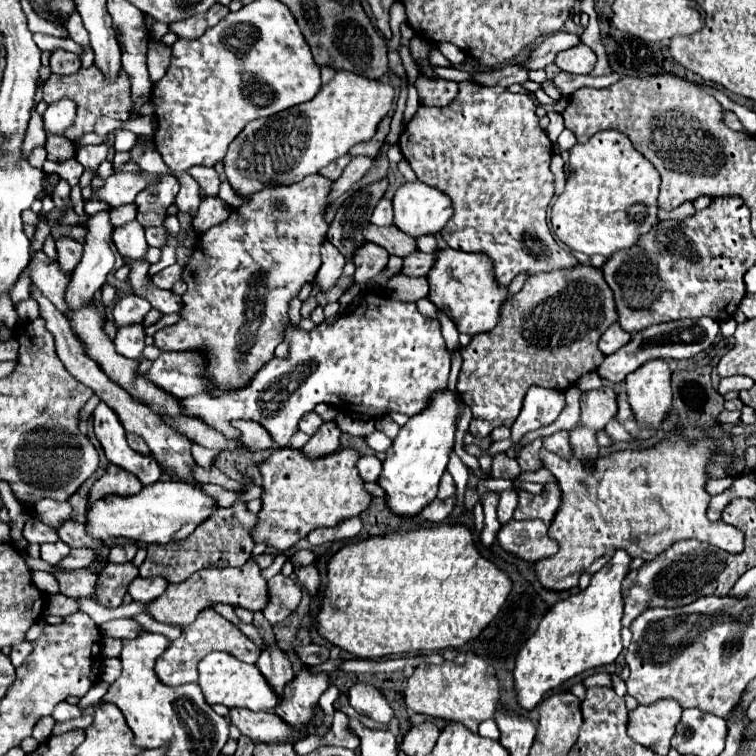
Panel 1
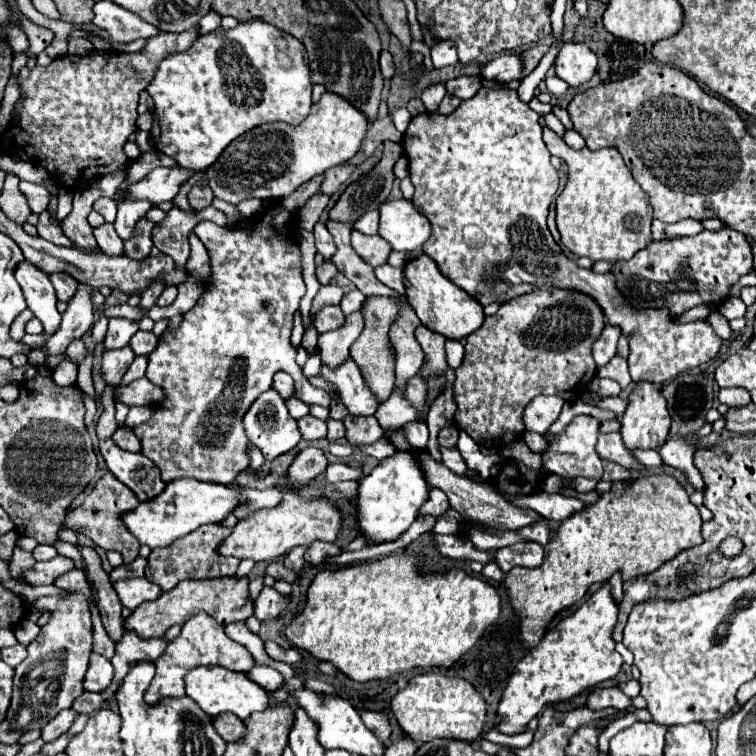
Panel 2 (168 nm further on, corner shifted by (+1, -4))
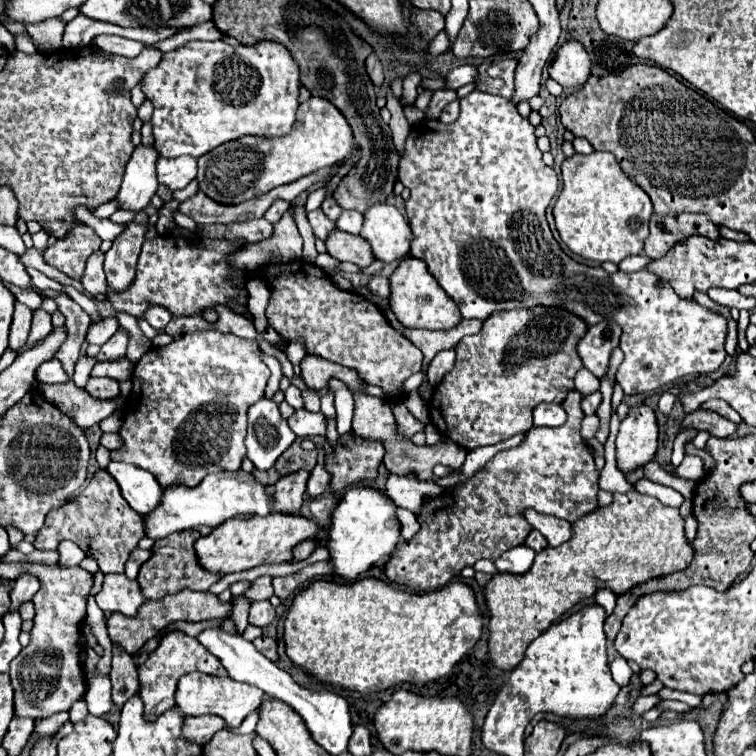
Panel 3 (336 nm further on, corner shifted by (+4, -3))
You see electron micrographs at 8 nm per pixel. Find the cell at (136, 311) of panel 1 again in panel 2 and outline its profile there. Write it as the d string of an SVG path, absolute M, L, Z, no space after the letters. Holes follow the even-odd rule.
M111 319L109 331L105 337L105 351L125 347L129 343L129 339L137 333L137 329L139 329L139 325L129 319Z

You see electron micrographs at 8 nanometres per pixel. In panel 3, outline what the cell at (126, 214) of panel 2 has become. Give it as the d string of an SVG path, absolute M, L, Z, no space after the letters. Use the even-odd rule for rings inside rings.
M138 146L126 164L126 174L122 188L116 196L120 210L140 212L150 204L150 198L158 190L158 180L154 176L158 152L154 146Z

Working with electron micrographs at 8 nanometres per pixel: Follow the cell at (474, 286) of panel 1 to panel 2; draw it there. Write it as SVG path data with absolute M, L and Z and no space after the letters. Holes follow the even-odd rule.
M425 253L415 255L407 263L403 273L405 273L405 295L409 297L409 305L417 313L421 325L443 335L445 339L457 339L457 341L465 339L469 333L479 329L479 325L483 323L483 307L463 289L445 279L429 255Z

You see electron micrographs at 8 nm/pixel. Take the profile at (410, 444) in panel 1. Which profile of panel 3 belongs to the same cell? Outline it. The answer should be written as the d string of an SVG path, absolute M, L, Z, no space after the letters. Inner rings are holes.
M356 486L348 490L338 508L332 514L330 542L328 550L332 556L334 572L346 580L354 580L358 574L364 574L370 566L384 562L400 542L400 522L396 518L398 506L392 498L378 488Z

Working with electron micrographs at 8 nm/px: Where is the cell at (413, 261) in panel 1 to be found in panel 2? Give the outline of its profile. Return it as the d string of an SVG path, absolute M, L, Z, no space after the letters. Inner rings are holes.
M381 265L381 267L375 267L375 277L377 277L377 281L381 281L383 285L387 285L387 287L391 287L391 289L395 289L397 293L405 293L405 285L403 285L403 281L405 281L405 277L403 277L403 269L401 267L391 267L391 265Z

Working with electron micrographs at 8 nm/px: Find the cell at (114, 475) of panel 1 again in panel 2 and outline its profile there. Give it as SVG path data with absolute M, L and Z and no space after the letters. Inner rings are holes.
M105 473L97 485L93 487L93 491L89 493L89 497L73 511L65 513L65 521L61 523L61 529L71 529L71 531L79 531L83 535L87 535L89 539L93 539L93 543L101 549L113 549L119 551L123 555L123 565L129 565L129 561L133 561L139 555L139 541L135 541L135 537L125 529L121 515L127 511L135 511L139 505L135 493L131 493L131 489L127 485L123 485L117 477L113 477L111 473Z

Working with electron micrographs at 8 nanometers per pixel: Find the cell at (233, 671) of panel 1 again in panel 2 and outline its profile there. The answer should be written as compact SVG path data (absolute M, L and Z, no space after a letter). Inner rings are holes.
M195 667L195 669L191 669L185 677L185 691L211 717L231 711L239 719L247 719L251 713L257 713L267 707L265 689L259 689L253 681L249 681L245 673L235 673L235 671L229 671L223 667Z

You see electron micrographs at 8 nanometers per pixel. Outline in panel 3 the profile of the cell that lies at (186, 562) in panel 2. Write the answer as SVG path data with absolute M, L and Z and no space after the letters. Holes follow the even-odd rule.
M186 530L186 532L174 532L166 538L154 542L152 556L142 564L140 574L138 574L138 584L146 598L164 598L168 594L176 594L182 588L208 590L212 584L216 584L222 578L216 572L208 572L206 568L200 566L196 550L194 550L194 542L200 536L202 536L200 532Z

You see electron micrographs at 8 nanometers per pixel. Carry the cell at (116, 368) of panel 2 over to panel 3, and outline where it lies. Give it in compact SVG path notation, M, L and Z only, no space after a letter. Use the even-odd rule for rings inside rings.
M92 376L86 384L86 390L94 396L94 398L116 398L120 394L120 384L114 378L108 376Z

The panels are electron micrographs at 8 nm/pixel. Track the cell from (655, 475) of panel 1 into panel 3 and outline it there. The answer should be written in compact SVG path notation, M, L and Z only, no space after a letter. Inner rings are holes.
M638 492L614 494L610 506L596 508L572 524L572 538L558 548L544 548L538 552L530 572L526 574L494 574L486 584L486 604L490 610L490 656L502 670L512 670L522 658L530 642L534 642L548 626L552 626L566 610L586 596L594 596L594 588L610 588L616 594L628 592L632 586L650 578L666 576L684 570L694 558L692 542L684 532L684 518L678 508L664 506L660 500L642 496Z

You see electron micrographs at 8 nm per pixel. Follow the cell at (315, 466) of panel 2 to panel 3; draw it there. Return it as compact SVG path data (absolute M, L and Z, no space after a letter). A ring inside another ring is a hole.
M298 470L298 472L292 472L284 478L280 478L274 484L272 512L290 512L290 514L298 512L300 504L304 500L308 478L310 478L310 472L306 472L306 470Z

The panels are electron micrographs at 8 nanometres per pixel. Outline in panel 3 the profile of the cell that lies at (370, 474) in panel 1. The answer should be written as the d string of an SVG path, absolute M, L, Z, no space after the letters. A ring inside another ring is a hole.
M322 449L318 453L316 468L312 470L310 474L310 480L308 480L308 496L310 498L318 498L320 494L324 494L328 488L330 488L330 480L332 480L332 474L326 470L325 451Z

